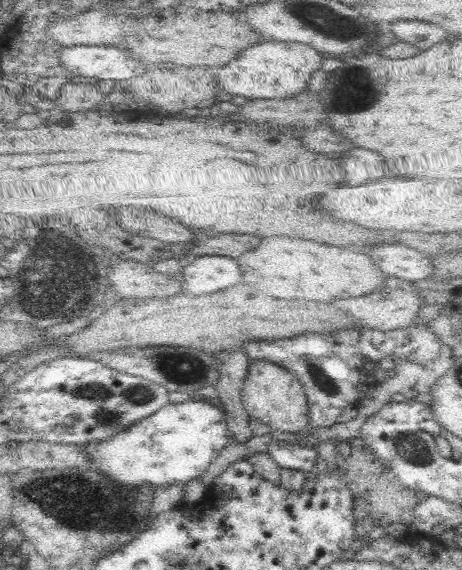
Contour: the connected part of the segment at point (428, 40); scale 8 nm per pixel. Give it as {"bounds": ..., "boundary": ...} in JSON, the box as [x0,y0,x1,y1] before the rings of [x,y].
{"bounds":[391,20,445,50],"boundary":[[[415,20],[391,24],[391,30],[399,40],[419,46],[421,50],[431,48],[433,44],[437,44],[445,38],[445,30],[441,30],[439,26],[433,26],[427,22],[415,22]]]}

